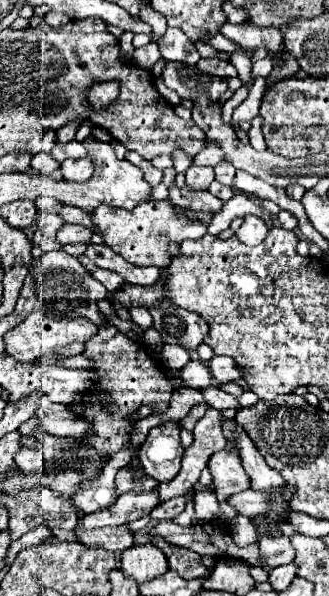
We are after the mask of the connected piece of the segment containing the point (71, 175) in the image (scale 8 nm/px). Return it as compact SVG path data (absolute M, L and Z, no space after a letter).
M89 157L83 159L65 159L61 163L61 173L63 179L67 181L75 181L75 183L83 183L93 175L93 165Z

